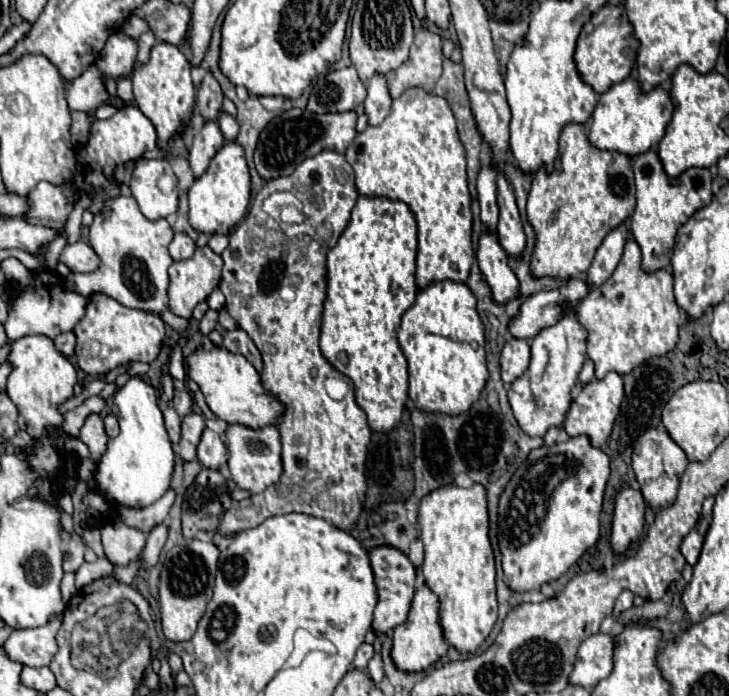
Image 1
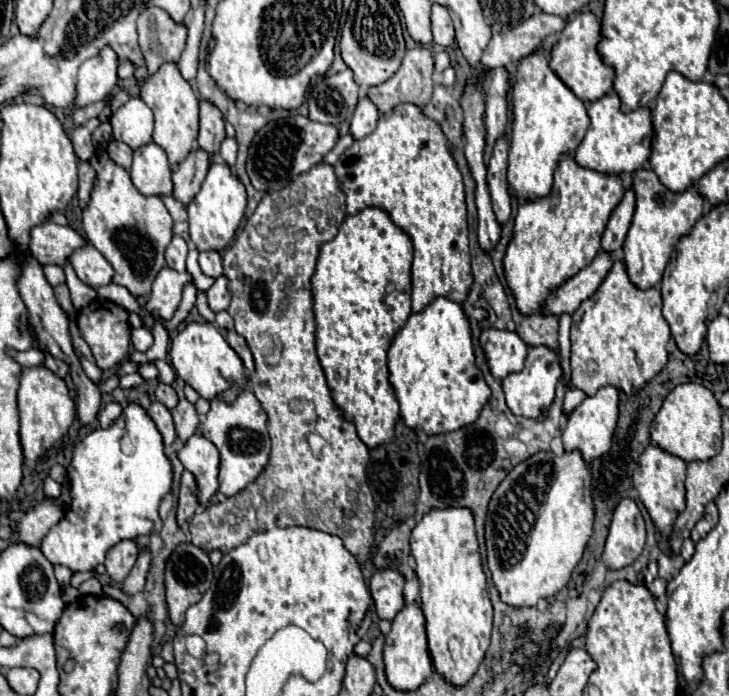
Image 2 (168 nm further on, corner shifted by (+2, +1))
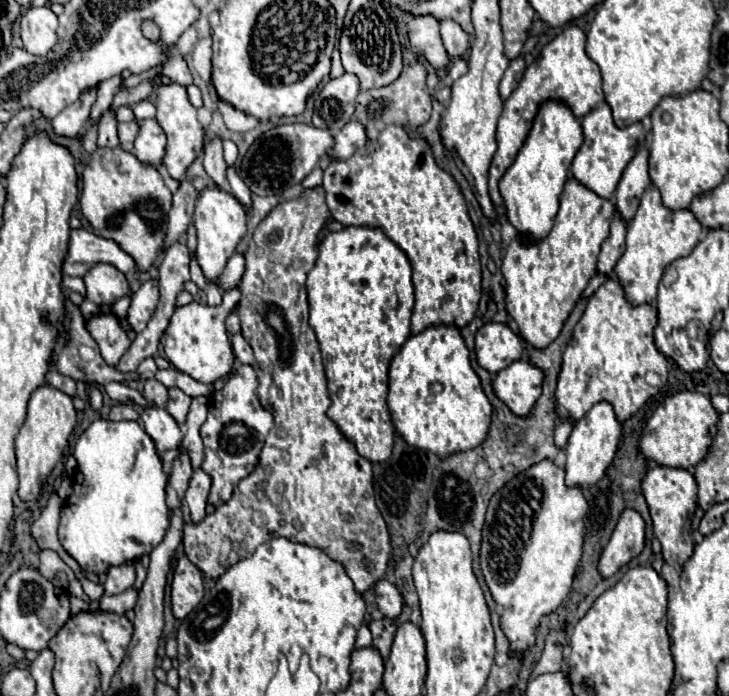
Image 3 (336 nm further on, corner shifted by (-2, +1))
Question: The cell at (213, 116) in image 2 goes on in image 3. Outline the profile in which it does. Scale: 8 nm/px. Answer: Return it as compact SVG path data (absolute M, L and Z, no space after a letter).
M210 138L204 146L204 168L208 176L220 186L226 186L226 162L222 154L222 138Z

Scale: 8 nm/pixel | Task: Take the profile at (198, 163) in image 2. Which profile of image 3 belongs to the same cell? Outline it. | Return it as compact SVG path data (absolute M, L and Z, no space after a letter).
M182 180L180 188L174 192L174 204L170 210L170 220L168 220L168 234L166 234L166 246L172 240L178 240L188 224L192 222L192 214L194 214L194 204L198 198L198 190L194 186L192 180Z

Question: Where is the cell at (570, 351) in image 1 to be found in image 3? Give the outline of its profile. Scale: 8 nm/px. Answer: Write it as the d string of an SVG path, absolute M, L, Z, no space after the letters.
M512 362L494 378L496 396L516 414L528 416L542 394L544 372L532 362Z

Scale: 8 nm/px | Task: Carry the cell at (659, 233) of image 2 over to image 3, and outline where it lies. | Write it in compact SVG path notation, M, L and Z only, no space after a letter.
M650 184L640 200L640 208L634 220L628 224L626 250L616 264L616 276L624 284L624 292L632 304L654 304L656 288L670 262L688 256L702 238L702 224L696 220L692 210L670 210L662 204L660 190Z

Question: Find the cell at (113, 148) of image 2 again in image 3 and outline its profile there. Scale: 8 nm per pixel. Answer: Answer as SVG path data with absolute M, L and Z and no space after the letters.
M106 108L100 118L100 130L98 130L98 146L108 146L108 148L118 148L120 140L116 134L116 120L114 120L114 110Z

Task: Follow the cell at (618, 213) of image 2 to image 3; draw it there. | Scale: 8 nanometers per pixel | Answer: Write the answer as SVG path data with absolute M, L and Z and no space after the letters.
M640 148L624 170L616 188L616 210L624 222L630 222L638 210L642 192L648 188L648 152Z

